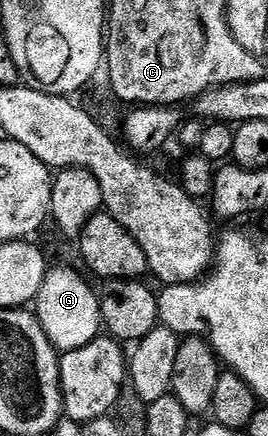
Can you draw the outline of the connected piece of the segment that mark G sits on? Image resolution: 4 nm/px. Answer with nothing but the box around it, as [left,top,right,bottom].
[35,265,102,353]

